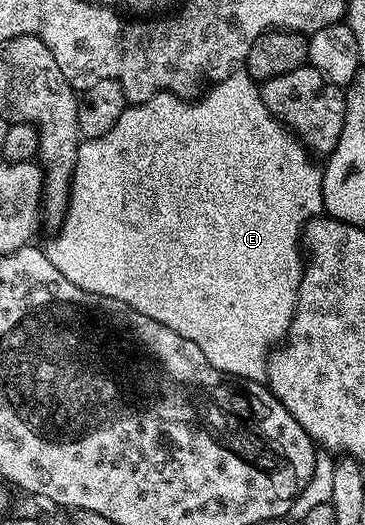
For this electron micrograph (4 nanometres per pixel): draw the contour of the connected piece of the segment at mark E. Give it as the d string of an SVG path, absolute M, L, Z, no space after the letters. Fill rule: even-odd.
M245 69L232 72L211 87L214 88L207 95L199 94L193 101L187 101L170 91L162 91L159 95L148 97L148 101L143 103L131 103L126 106L124 113L120 113L120 121L116 121L116 125L112 125L104 137L79 142L66 220L57 228L55 235L58 236L50 244L45 244L44 250L48 261L52 261L52 265L56 265L56 269L60 269L60 273L64 273L72 285L88 293L100 293L104 297L124 301L124 305L136 309L136 313L144 313L144 317L152 317L152 321L168 325L172 333L188 337L188 341L192 341L192 345L199 347L200 353L208 357L210 364L224 374L262 381L266 377L266 361L272 348L287 338L290 322L294 319L304 270L304 251L300 246L302 228L311 219L319 218L324 211L322 167L313 163L315 160L301 138L293 130L287 129L270 112L268 105L264 105L261 86Z

